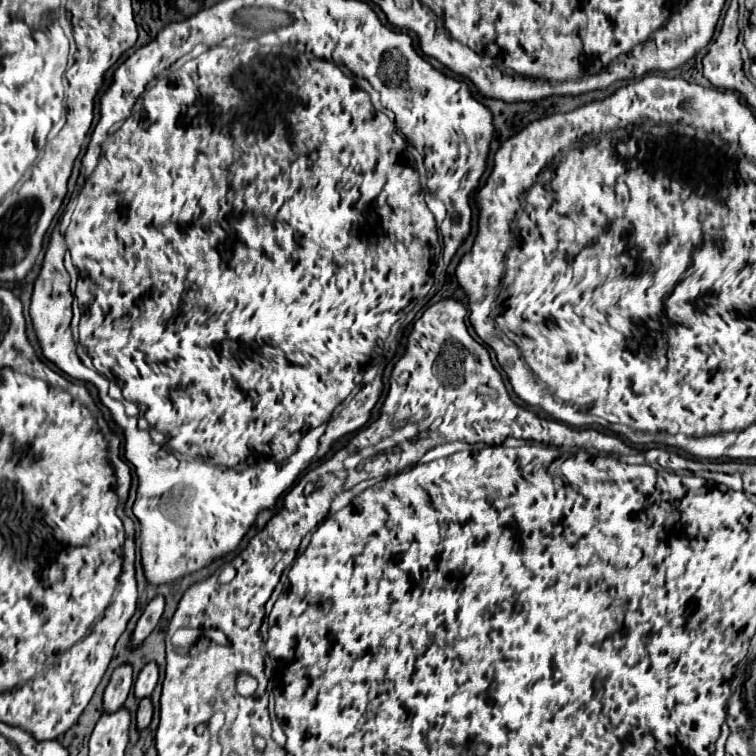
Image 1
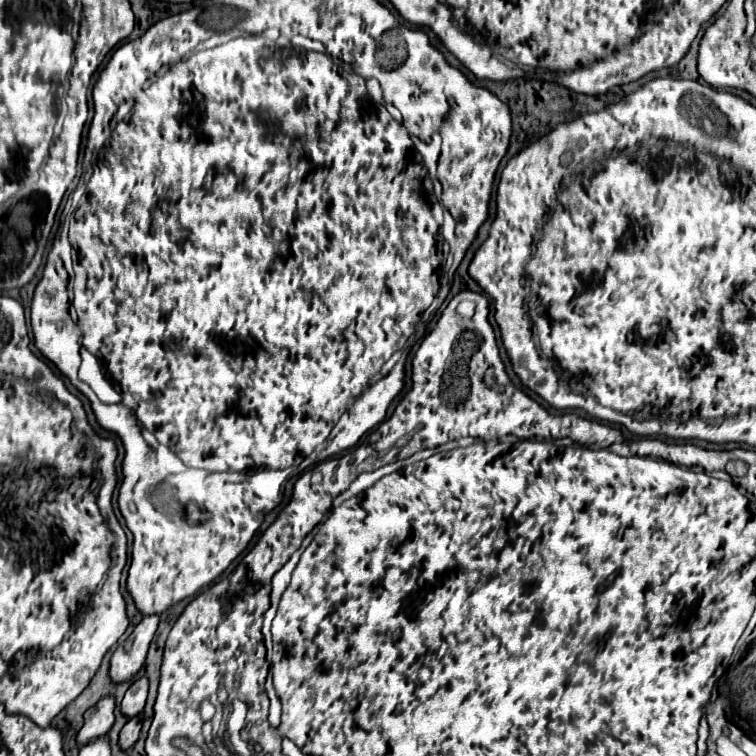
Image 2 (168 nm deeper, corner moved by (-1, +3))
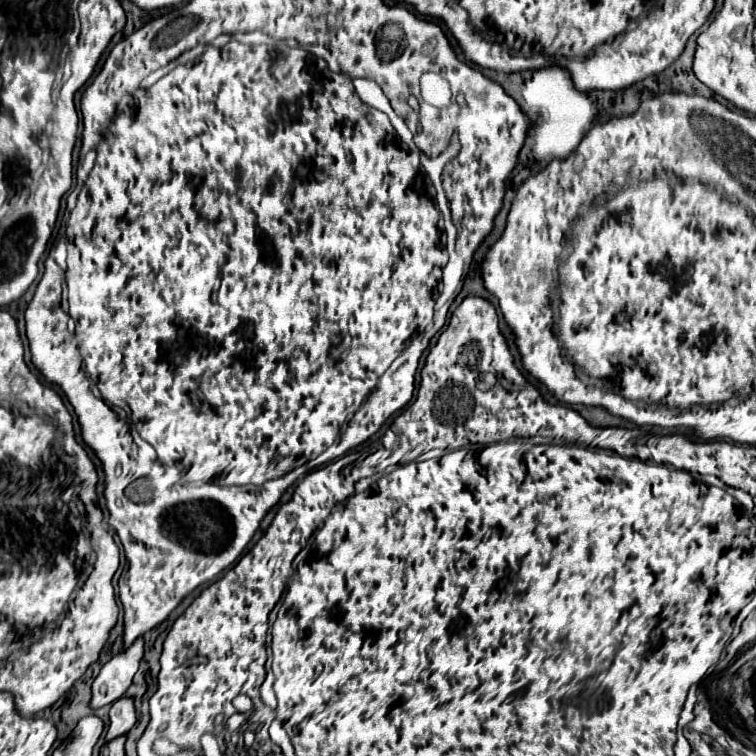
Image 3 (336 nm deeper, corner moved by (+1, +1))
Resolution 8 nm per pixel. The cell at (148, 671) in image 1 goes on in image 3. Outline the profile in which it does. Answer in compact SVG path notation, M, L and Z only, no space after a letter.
M128 696L116 700L110 708L110 726L106 728L106 736L104 740L110 742L122 734L126 734L136 722L136 714L134 714L134 704Z

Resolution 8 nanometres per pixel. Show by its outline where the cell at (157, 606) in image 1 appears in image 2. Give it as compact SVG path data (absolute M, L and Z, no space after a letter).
M156 614L152 616L144 616L134 632L126 638L126 642L122 642L116 652L110 658L110 676L114 682L124 682L128 678L132 678L144 664L148 646L156 634L160 618Z

